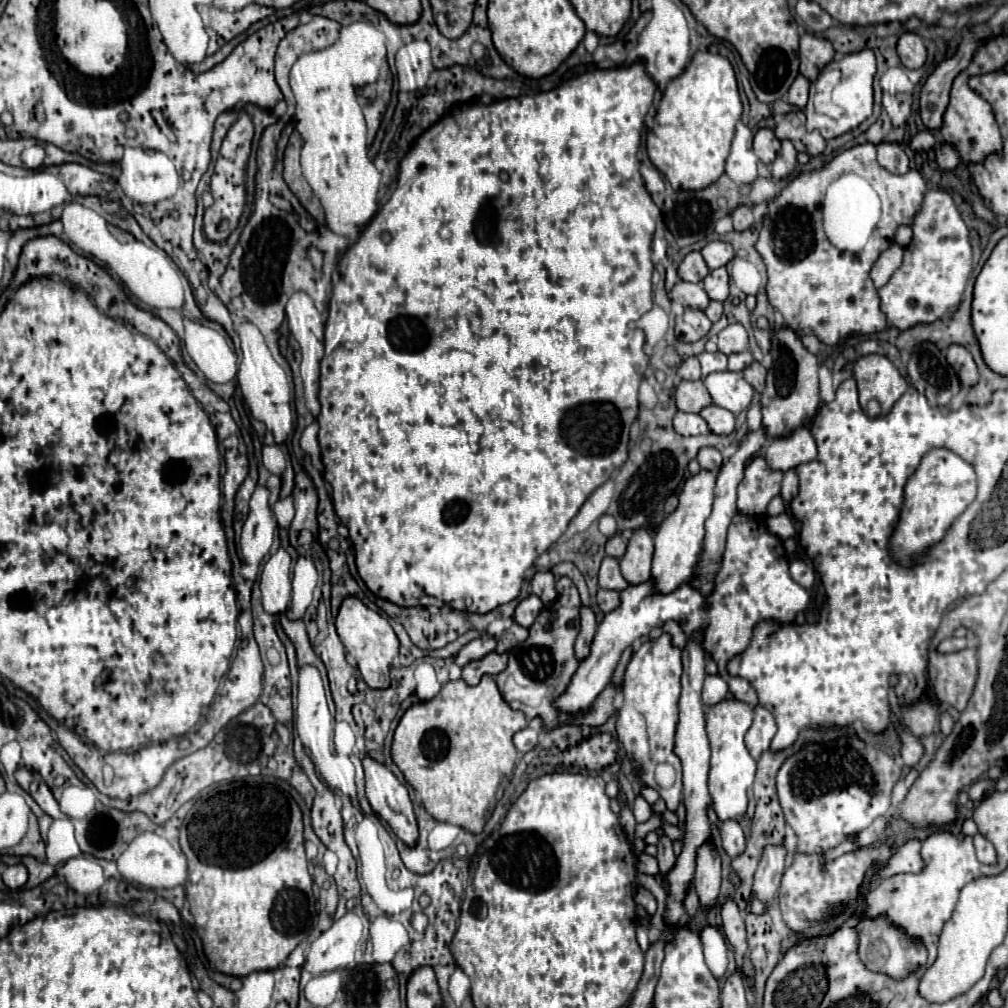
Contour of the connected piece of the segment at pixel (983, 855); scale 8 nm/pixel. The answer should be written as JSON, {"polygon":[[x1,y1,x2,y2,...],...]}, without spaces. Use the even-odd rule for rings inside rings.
{"polygon":[[980,833,973,837,973,843,977,859,984,864,994,864,997,861,997,854,994,846]]}

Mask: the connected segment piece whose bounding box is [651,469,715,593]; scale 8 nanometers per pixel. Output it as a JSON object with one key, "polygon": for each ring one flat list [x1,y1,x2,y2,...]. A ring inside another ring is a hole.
{"polygon":[[701,469,697,475,693,475,685,481,685,485,679,493,677,509,659,525,659,529,653,537,655,555,653,555,653,569,651,569,651,577,653,577,655,589,659,593,671,593,691,577,691,569,697,563,697,555,701,553,705,521,711,515,713,489,715,489,715,473]]}

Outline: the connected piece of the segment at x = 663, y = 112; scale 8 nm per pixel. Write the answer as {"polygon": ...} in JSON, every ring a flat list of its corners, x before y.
{"polygon":[[697,51,687,69,675,77,657,107,655,125,647,131,647,155,673,189,697,191,723,175,735,125,741,119,741,97,731,63,717,53]]}

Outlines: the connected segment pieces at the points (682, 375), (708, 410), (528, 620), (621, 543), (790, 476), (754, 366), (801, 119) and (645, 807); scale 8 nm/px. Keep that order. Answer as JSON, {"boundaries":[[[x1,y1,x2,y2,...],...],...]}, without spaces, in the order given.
{"boundaries":[[[689,357,681,363,681,367,677,369,679,379,701,379,701,365,697,361,697,357]],[[707,405,699,415,707,421,709,429,717,435,729,435,735,427,735,415,717,405]],[[529,595,527,599,523,599,523,601,517,605,513,619,515,619,519,625,529,627,529,625,535,621,535,617,539,615,541,609,543,609,541,599,539,599,537,595]],[[615,533,613,537,607,539,607,545,605,545,605,553,609,557,615,557,615,559,621,559,623,553,627,549,627,539,621,535,621,533]],[[791,469,783,475,783,483,781,483,781,497,785,503,791,503,799,493,799,479,797,473]],[[753,361,747,369,743,369,743,377,753,389,761,389,765,385,765,373,767,373,765,367,757,361]],[[801,111,789,113,775,125,777,139,789,139,797,149,805,149,805,115]],[[637,795,635,797,635,801,631,803,631,809,633,809,633,815,635,815,635,819,637,819,637,823,645,823,645,821,649,821,651,819,651,805,645,801,645,797,643,795]]]}

